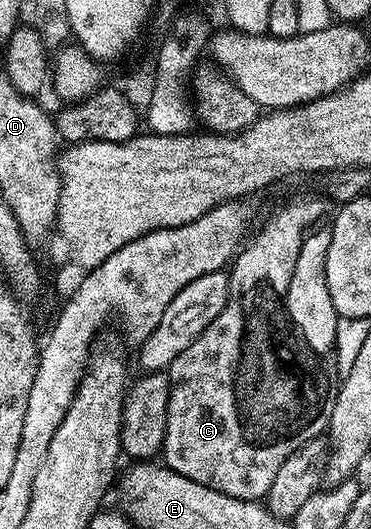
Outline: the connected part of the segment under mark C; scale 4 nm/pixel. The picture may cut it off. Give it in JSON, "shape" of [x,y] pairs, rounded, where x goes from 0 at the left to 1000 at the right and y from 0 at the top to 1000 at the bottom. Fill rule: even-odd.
{"shape":[[[822,372],[814,380],[790,380],[782,388],[763,389],[695,437],[693,450],[682,457],[674,454],[642,476],[623,495],[617,569],[601,580],[601,588],[531,635],[526,648],[515,648],[515,656],[504,656],[504,664],[493,664],[464,682],[450,699],[456,707],[456,760],[450,762],[450,792],[445,794],[442,877],[526,913],[555,917],[580,928],[623,936],[633,943],[690,949],[714,943],[722,936],[722,922],[739,911],[741,898],[749,896],[763,871],[801,847],[811,847],[830,834],[868,824],[887,807],[887,786],[898,775],[903,722],[914,713],[908,669],[898,664],[914,601],[892,573],[892,558],[876,526],[876,484],[881,482],[881,467],[892,459],[898,412],[903,408],[900,397],[895,393],[887,397],[889,382],[876,380],[863,380],[854,372]]]}

